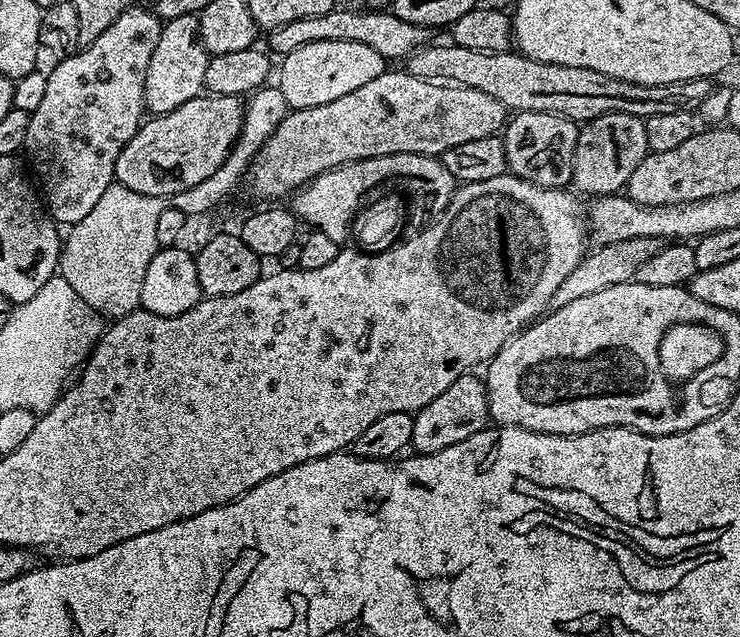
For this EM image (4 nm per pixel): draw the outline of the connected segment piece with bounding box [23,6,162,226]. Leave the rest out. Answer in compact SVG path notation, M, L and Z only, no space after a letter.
M130 7L122 14L118 14L118 18L114 18L114 22L110 22L110 26L106 26L106 30L102 30L102 34L98 34L98 38L94 38L94 42L83 45L83 47L73 52L70 56L57 59L55 61L56 65L54 65L53 68L50 68L50 71L48 72L48 81L46 82L46 91L44 91L42 102L38 105L38 110L31 112L28 117L23 151L25 153L28 152L28 160L32 163L32 168L36 171L37 178L40 179L38 188L42 193L42 200L46 205L46 211L48 215L56 221L57 225L71 226L81 222L82 218L90 213L90 210L94 209L94 206L97 205L98 198L102 197L102 194L106 192L107 188L114 183L118 154L122 154L126 142L130 142L130 138L134 138L134 134L140 129L140 125L146 116L146 109L144 106L146 66L150 66L150 54L154 54L154 46L158 46L161 27L162 21L151 7Z

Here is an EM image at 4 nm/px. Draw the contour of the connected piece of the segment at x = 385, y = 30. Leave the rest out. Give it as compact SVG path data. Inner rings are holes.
M333 7L330 14L321 14L319 18L298 18L298 22L290 22L281 28L271 29L267 33L269 53L283 58L290 50L298 50L298 46L306 46L306 42L362 42L362 46L370 46L370 50L378 50L386 62L403 61L418 48L429 43L429 29L402 22L391 10L363 10L355 12L352 8Z

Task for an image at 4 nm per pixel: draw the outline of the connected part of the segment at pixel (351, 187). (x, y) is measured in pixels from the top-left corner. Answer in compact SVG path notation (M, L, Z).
M409 152L386 154L346 162L342 166L318 174L318 178L314 178L295 193L294 211L303 223L305 220L309 224L309 229L327 234L328 237L334 238L336 244L343 245L347 236L349 239L352 221L360 213L360 209L389 186L403 193L413 209L421 208L424 212L439 214L456 193L458 184L452 179L450 170L446 170L443 159Z

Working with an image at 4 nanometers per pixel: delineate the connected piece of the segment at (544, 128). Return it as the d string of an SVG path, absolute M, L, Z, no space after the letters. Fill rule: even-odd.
M549 112L515 113L502 132L508 172L543 188L567 189L572 182L574 146L579 133L577 121L569 120L567 116Z

